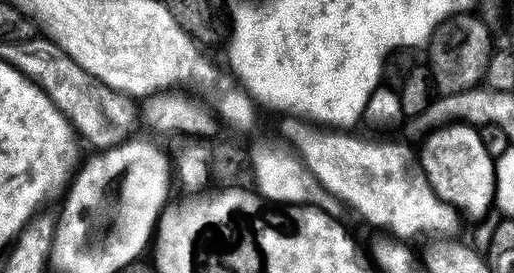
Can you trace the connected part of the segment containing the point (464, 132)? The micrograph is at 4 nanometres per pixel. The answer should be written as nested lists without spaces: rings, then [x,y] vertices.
[[[447,125],[422,142],[421,164],[433,191],[460,218],[483,221],[495,205],[495,162],[478,128],[474,125]]]

